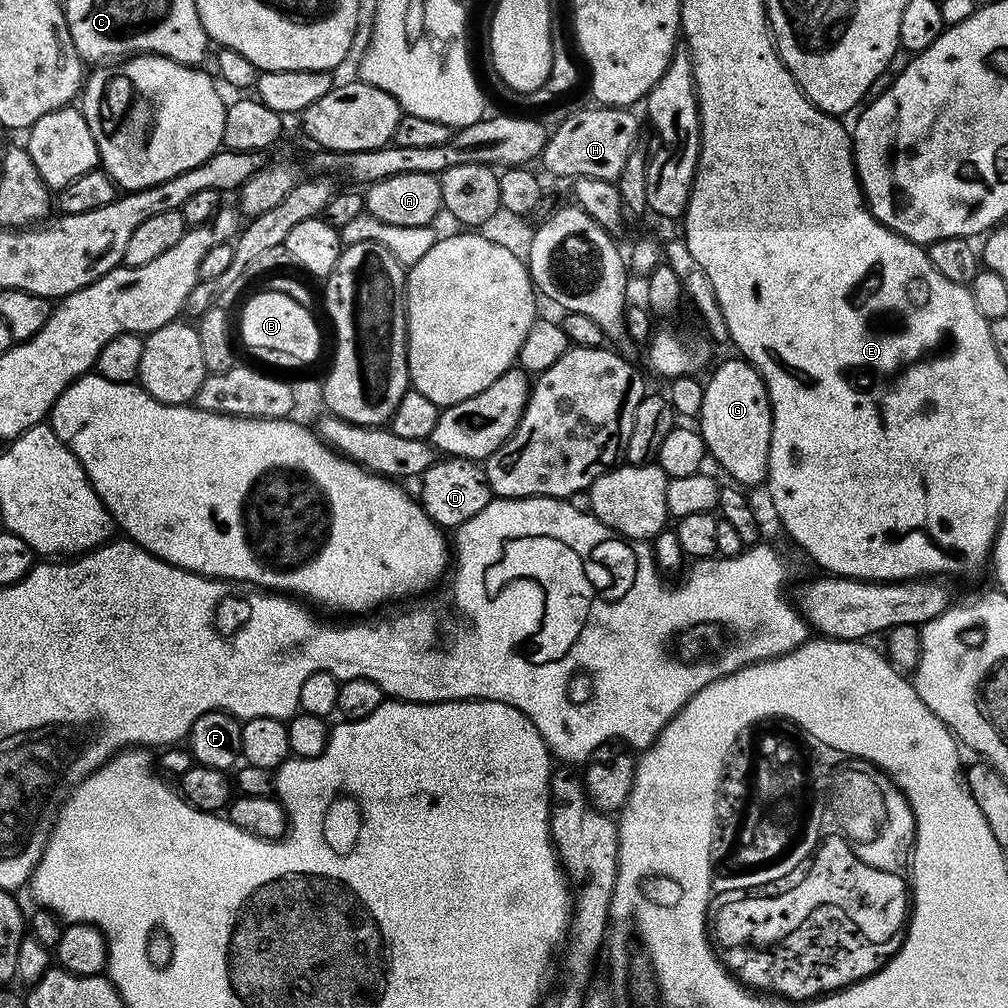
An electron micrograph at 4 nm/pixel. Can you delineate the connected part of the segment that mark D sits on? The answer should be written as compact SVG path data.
M437 459L436 463L431 464L424 475L419 477L418 484L418 499L424 512L444 530L455 530L470 522L470 518L486 510L486 506L494 498L483 467L475 460Z

